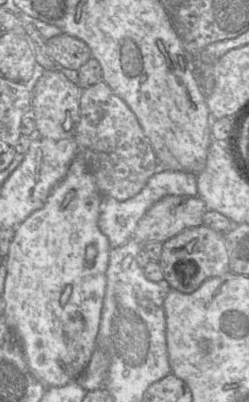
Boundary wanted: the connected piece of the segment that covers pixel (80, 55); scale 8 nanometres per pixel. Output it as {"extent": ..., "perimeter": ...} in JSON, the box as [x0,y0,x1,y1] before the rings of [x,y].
{"extent":[45,33,91,70],"perimeter":[[[61,33],[59,36],[45,40],[46,51],[57,65],[69,70],[76,70],[91,57],[89,46],[82,40]]]}

